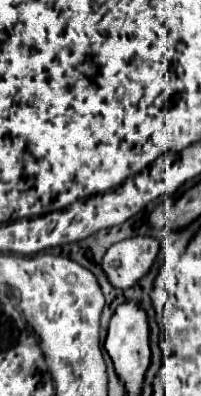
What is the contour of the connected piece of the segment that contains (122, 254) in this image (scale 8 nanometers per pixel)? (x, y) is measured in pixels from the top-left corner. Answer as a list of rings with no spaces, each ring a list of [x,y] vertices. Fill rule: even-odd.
[[[130,237],[114,243],[102,261],[102,269],[116,289],[132,287],[140,277],[148,273],[160,253],[160,241],[156,237]],[[110,261],[120,261],[120,267],[110,267]]]

